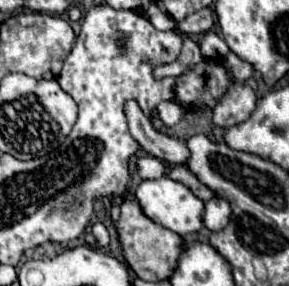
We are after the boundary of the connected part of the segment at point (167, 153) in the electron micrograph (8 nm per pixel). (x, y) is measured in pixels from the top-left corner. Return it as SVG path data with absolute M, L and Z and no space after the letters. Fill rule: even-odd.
M128 100L124 104L124 112L128 118L130 134L140 144L142 150L146 150L148 154L152 154L160 160L166 160L166 162L186 164L186 160L190 156L186 144L182 140L174 140L168 134L156 130L152 126L152 120L140 110L136 100Z

